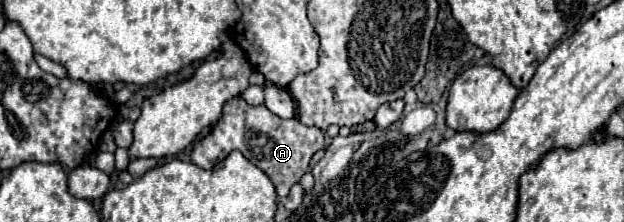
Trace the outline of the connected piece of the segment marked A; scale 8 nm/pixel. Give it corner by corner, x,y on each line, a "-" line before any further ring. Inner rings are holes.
238,97
226,103
224,117
220,119
220,123
214,125
208,137
194,145
190,159
194,165
202,169
212,169
216,163
226,159
228,153
240,151
250,163
254,163
270,177
270,181
276,187
278,199
284,201
292,185
300,183
302,175
308,173
312,155
324,147
324,133
318,127
306,127
296,117
280,119
274,113
270,113
264,105
250,107
242,97

